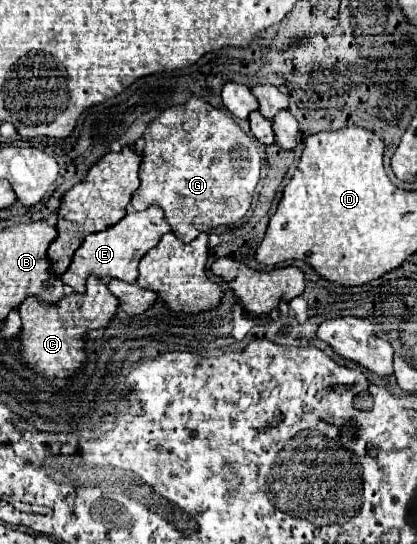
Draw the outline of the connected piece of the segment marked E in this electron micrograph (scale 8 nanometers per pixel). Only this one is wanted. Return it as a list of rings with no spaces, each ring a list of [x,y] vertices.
[[[149,207],[145,211],[129,209],[119,223],[107,227],[105,231],[91,233],[85,237],[85,241],[75,251],[69,269],[61,275],[61,279],[65,285],[69,285],[73,291],[79,291],[79,293],[85,291],[85,281],[89,275],[99,275],[101,279],[117,277],[121,281],[133,283],[137,275],[139,259],[143,259],[143,255],[157,245],[157,241],[161,239],[165,231],[171,231],[171,227],[165,223],[161,207]]]

